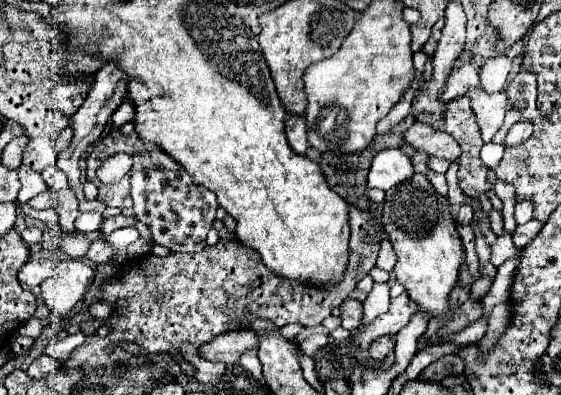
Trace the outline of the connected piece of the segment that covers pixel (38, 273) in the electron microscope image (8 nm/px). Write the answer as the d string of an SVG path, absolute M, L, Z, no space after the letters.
M38 257L38 259L32 259L28 263L24 263L18 271L18 279L22 285L26 287L34 287L34 285L40 285L44 279L48 279L52 273L54 273L54 265L56 261L54 259L46 259L46 257Z

